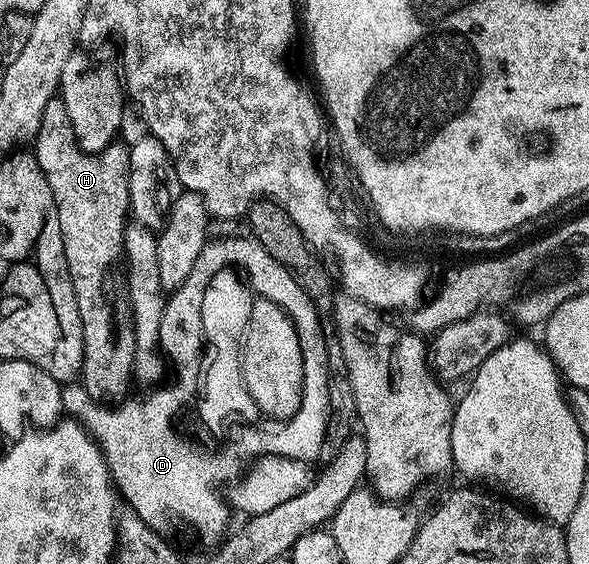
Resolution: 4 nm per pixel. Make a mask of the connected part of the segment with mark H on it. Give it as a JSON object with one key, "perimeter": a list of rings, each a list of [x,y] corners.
{"perimeter":[[[56,96],[45,104],[39,133],[33,139],[33,153],[39,160],[45,180],[49,180],[49,188],[53,188],[57,220],[61,220],[59,241],[63,243],[65,252],[65,274],[71,280],[77,312],[81,316],[81,383],[84,392],[100,404],[122,403],[133,383],[135,345],[131,317],[124,312],[125,294],[121,289],[121,274],[115,271],[115,265],[118,262],[120,265],[124,255],[123,235],[131,209],[131,151],[119,140],[110,142],[95,154],[84,151],[75,141],[75,133],[69,124],[69,112],[65,112],[62,97]]]}

